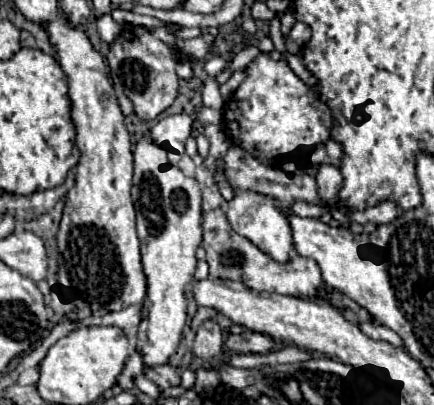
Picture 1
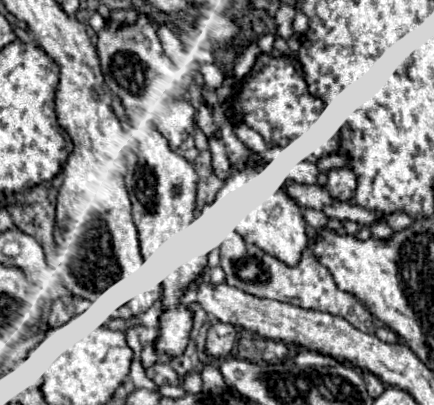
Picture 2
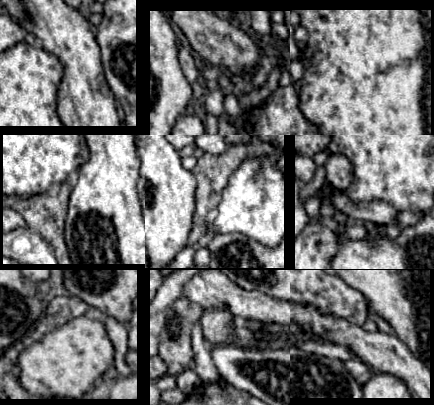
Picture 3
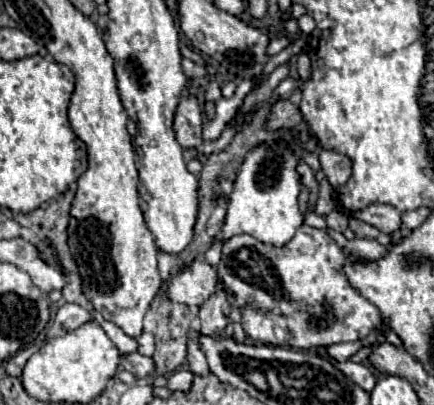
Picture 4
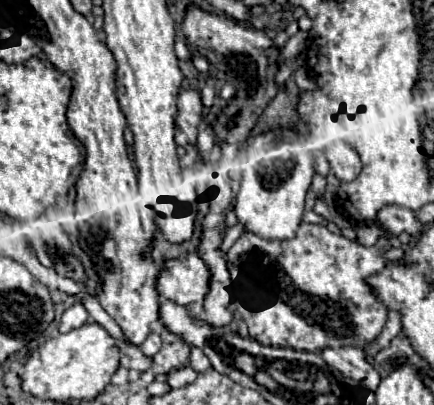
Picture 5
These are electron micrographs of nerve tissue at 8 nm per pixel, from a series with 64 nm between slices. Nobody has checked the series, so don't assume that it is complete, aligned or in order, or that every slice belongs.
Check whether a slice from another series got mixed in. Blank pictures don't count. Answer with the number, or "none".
none

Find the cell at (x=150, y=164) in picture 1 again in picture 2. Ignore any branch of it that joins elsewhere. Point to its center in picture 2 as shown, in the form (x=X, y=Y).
(x=163, y=186)

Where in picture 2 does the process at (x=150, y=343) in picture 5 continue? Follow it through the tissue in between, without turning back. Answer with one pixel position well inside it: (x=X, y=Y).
(x=150, y=357)

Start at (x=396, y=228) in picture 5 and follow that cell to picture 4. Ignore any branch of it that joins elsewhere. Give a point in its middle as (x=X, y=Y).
(x=382, y=217)

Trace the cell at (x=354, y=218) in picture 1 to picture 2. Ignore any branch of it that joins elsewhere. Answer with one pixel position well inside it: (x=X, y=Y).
(x=397, y=222)

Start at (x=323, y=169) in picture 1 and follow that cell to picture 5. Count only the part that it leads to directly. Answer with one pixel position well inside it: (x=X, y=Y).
(x=345, y=163)

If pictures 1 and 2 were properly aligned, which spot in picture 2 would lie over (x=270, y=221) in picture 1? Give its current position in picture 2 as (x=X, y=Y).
(x=283, y=230)

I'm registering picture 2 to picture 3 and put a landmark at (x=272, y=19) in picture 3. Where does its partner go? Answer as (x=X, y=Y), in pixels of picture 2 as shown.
(x=265, y=0)

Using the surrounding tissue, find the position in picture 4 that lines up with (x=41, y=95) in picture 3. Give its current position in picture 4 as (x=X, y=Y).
(x=50, y=104)

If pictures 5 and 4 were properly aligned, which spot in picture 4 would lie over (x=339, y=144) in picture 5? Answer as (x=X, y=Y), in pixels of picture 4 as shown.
(x=336, y=149)

